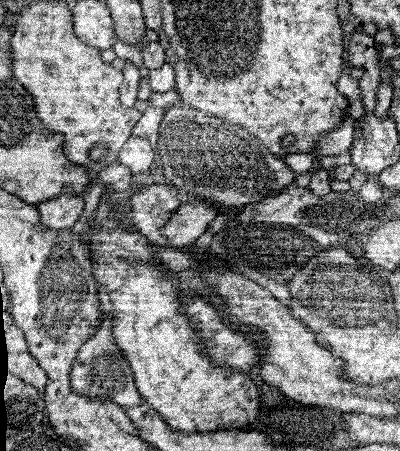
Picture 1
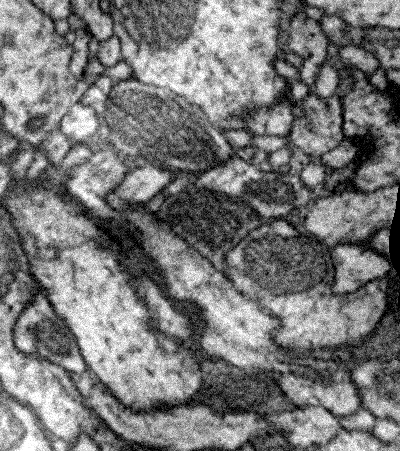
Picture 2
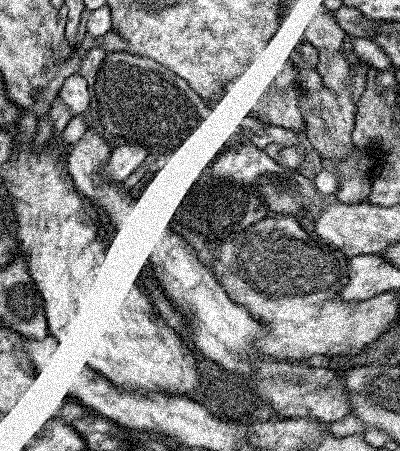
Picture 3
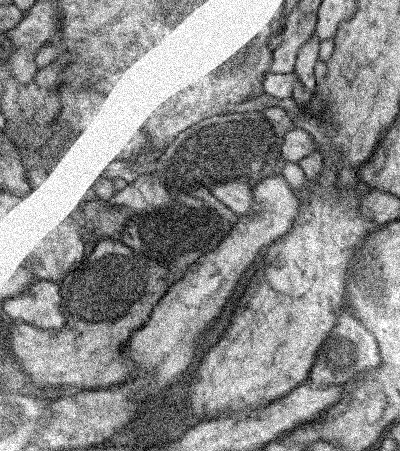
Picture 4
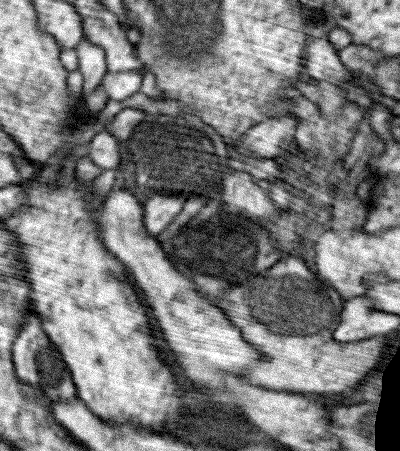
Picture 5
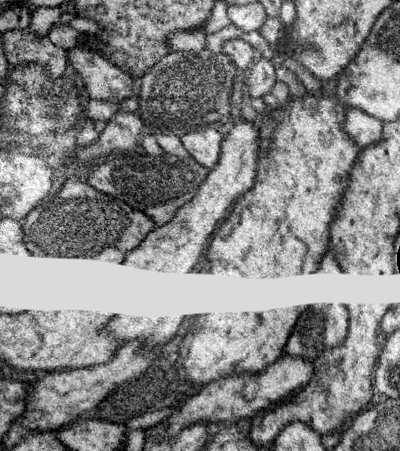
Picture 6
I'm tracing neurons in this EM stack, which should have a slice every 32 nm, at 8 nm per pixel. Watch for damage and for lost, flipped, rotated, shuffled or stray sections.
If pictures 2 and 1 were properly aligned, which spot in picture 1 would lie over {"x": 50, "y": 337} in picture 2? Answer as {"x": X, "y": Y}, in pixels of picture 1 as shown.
{"x": 105, "y": 372}

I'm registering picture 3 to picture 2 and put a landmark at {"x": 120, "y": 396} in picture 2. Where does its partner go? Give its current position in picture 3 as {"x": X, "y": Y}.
{"x": 116, "y": 383}

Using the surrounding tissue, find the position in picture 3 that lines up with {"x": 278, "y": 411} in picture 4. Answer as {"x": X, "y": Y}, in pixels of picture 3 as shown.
{"x": 98, "y": 385}

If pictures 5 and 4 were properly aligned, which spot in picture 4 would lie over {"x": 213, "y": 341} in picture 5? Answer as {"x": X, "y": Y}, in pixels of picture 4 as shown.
{"x": 175, "y": 321}

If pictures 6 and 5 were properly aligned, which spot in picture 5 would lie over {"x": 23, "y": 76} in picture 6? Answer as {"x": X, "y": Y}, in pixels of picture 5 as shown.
{"x": 334, "y": 150}

